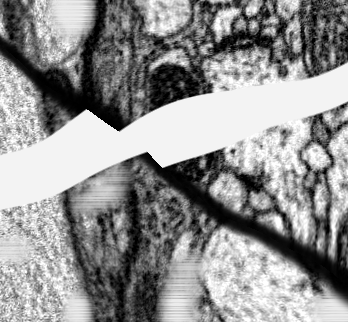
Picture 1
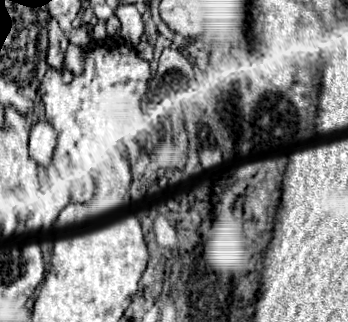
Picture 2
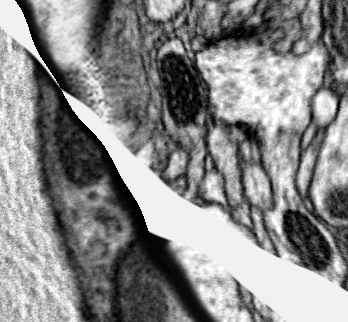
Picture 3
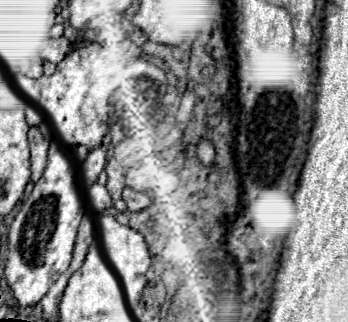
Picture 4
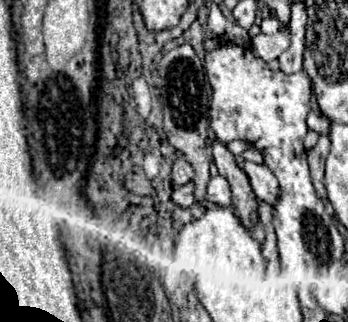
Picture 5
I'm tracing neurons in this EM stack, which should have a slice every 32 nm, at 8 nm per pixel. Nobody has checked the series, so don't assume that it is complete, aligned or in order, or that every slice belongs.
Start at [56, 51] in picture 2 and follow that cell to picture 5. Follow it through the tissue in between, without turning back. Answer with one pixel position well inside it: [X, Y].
[291, 62]

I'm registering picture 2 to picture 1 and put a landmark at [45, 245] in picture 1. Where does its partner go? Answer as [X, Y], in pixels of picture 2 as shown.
[303, 231]

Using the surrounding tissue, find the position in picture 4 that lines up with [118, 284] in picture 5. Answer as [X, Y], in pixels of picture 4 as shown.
[221, 297]

